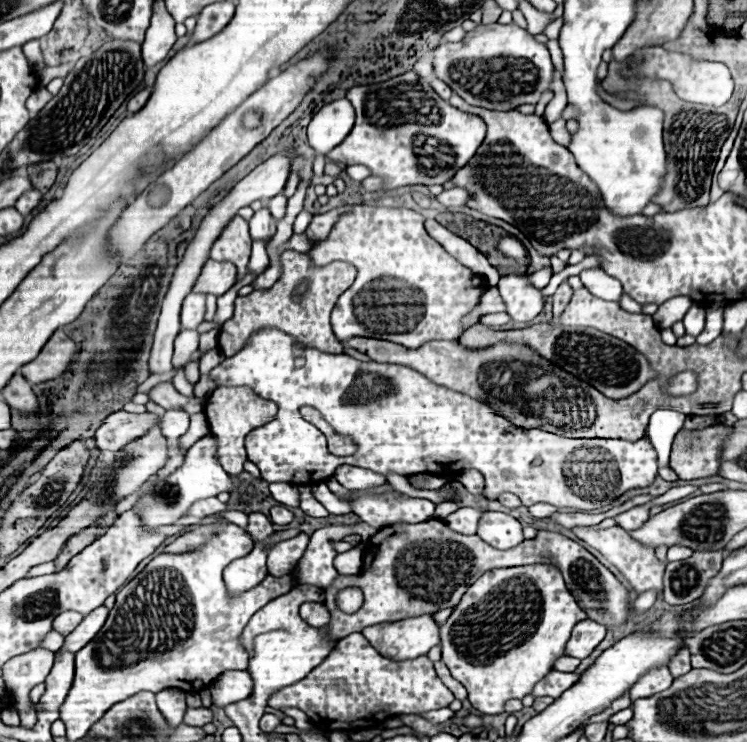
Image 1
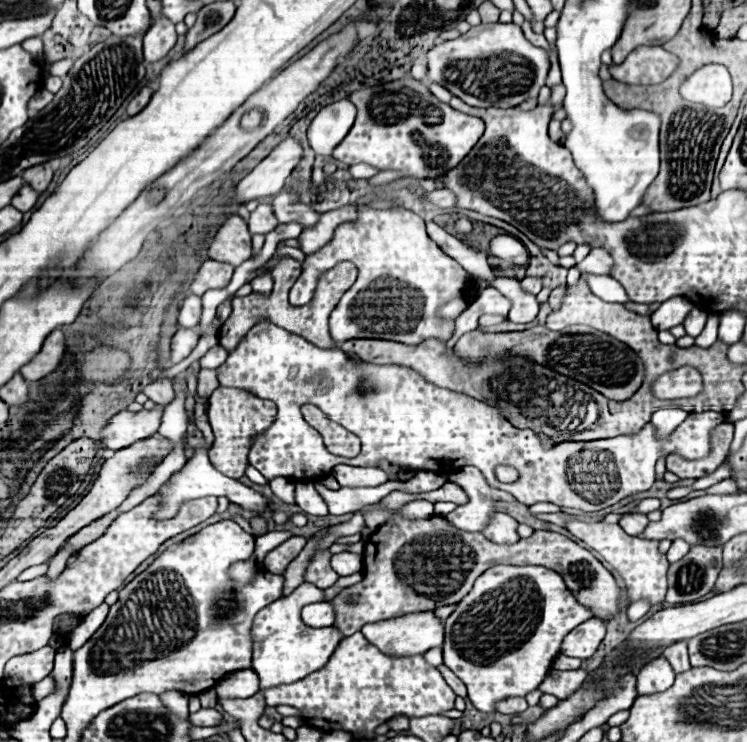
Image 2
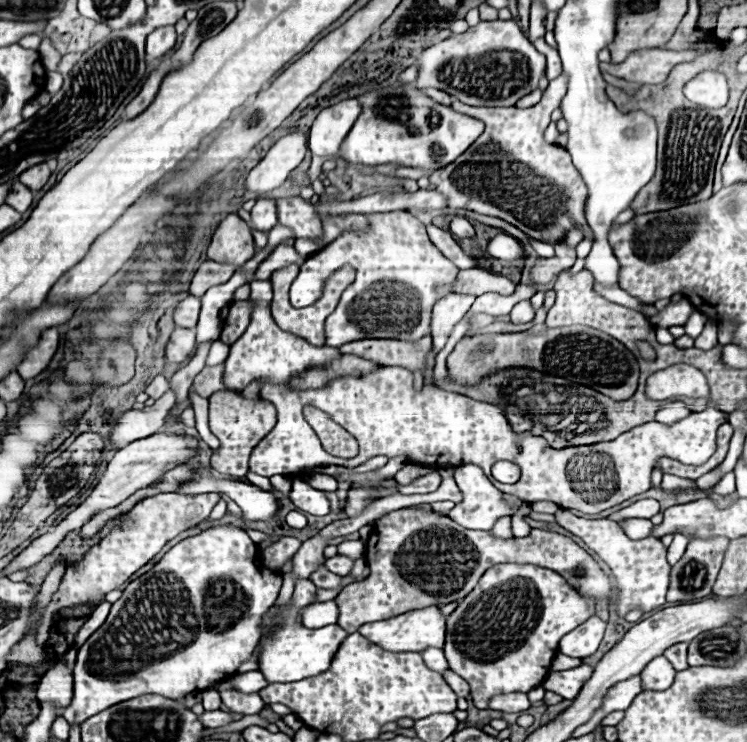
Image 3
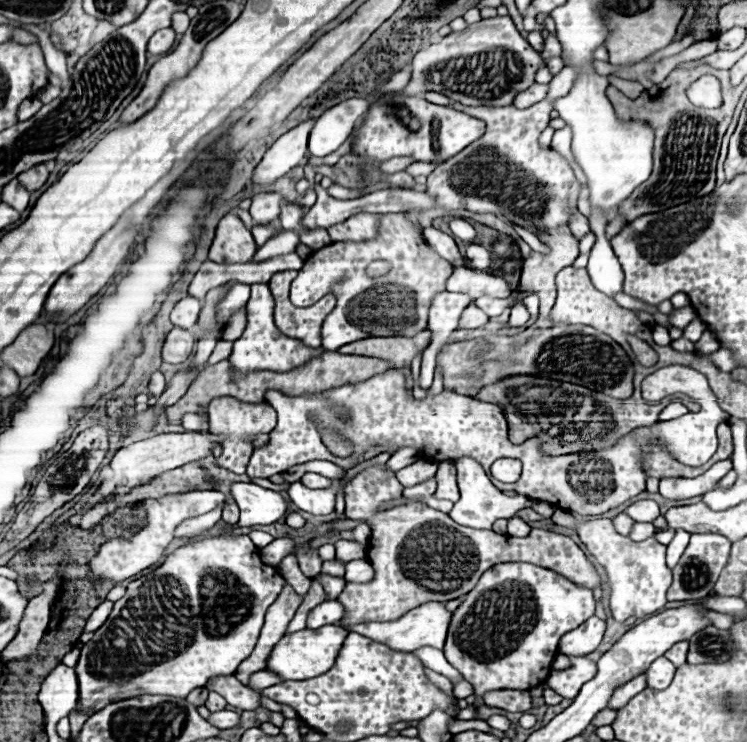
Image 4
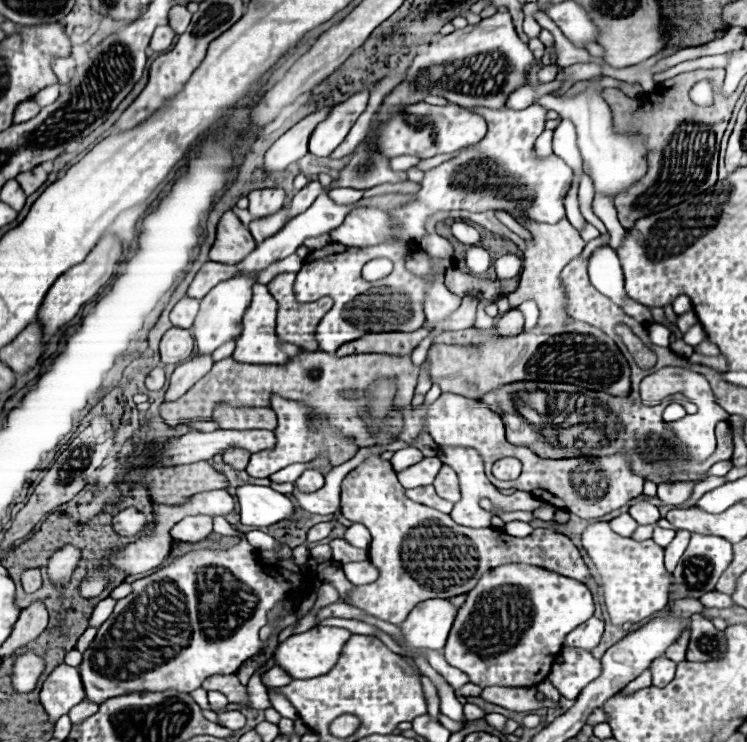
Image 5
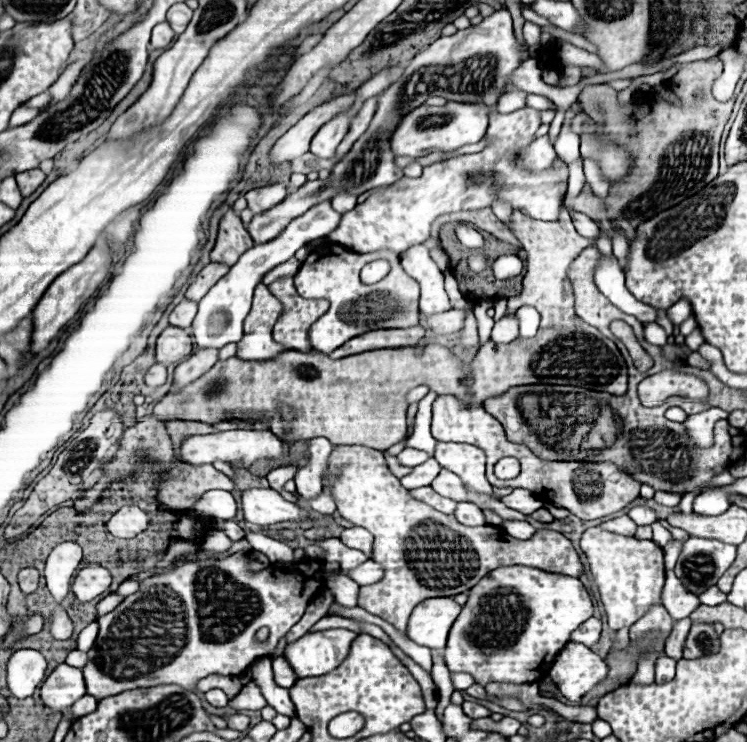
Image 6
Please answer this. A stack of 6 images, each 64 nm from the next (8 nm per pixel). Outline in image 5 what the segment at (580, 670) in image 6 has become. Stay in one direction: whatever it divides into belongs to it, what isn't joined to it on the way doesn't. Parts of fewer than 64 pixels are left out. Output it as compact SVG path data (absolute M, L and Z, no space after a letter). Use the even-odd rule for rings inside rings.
M562 650L560 656L562 664L554 664L548 680L564 698L576 700L582 688L600 676L600 660L586 650Z

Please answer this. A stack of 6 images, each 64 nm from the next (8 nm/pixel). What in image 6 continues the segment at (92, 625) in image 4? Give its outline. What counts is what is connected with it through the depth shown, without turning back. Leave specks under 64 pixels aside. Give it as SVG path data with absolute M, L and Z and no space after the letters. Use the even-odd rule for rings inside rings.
M116 594L106 596L106 598L104 598L104 600L100 600L100 602L98 602L98 606L96 606L96 618L106 616L106 614L108 614L108 612L112 612L120 602L122 602L122 596L116 596Z

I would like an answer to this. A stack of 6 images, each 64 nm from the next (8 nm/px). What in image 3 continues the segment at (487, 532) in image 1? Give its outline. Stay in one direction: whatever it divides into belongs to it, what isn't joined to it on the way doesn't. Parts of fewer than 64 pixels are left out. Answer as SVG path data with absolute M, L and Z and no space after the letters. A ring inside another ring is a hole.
M502 516L502 518L498 518L496 524L494 524L494 528L490 530L490 534L496 536L496 538L500 538L500 540L510 540L510 538L514 538L510 516Z

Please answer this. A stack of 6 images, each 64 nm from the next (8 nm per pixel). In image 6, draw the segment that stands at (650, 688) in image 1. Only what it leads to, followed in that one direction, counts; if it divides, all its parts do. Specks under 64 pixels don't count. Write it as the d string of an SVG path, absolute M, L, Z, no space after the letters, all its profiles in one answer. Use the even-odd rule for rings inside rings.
M660 656L656 660L656 684L664 684L664 682L672 680L674 668L676 668L676 660L672 660L668 656Z

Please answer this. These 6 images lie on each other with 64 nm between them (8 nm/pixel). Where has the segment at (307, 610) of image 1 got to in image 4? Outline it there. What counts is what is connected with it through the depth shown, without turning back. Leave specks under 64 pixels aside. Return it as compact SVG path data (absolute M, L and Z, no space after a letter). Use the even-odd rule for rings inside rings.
M326 600L326 602L318 604L316 608L312 608L312 610L308 612L306 626L308 626L310 630L314 630L314 628L320 628L320 626L338 622L340 616L344 616L342 604L338 604L338 600Z

